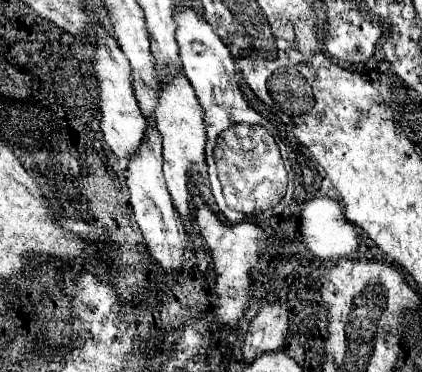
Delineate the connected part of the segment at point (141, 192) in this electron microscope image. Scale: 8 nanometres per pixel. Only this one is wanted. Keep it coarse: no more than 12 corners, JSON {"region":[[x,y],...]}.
{"region":[[162,136],[128,164],[134,218],[150,256],[184,270],[184,244],[162,176]]}

